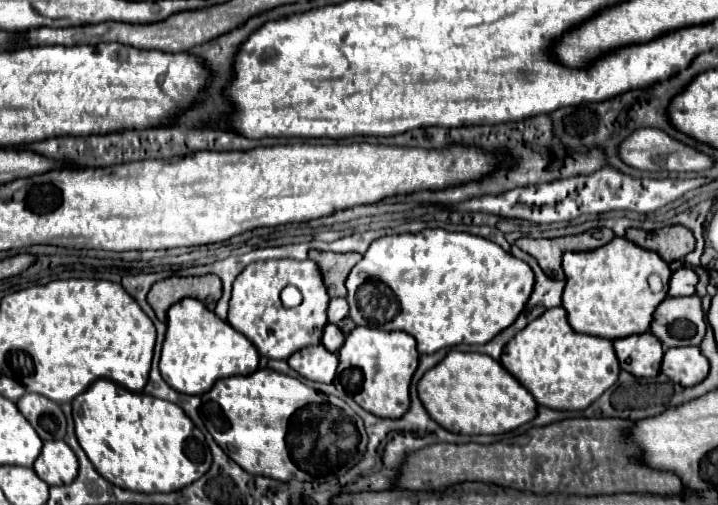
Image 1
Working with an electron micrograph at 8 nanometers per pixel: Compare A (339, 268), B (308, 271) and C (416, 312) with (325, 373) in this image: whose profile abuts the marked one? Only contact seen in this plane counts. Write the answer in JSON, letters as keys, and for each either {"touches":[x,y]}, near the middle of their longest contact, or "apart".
{"A":"apart","B":{"touches":[302,347]},"C":"apart"}

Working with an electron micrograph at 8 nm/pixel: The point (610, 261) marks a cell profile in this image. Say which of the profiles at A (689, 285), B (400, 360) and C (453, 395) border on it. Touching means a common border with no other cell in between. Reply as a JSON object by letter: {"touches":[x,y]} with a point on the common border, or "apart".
{"A":{"touches":[669,283]},"B":"apart","C":"apart"}

